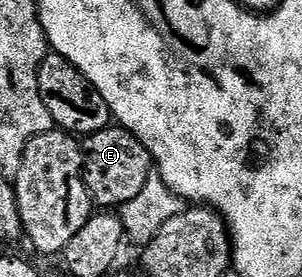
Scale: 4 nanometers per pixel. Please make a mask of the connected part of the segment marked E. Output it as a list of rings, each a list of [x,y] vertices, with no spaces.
[[[109,126],[83,137],[82,147],[84,150],[84,181],[88,187],[88,193],[92,195],[93,205],[99,206],[101,209],[119,210],[124,207],[126,202],[134,202],[134,198],[138,198],[138,194],[142,194],[142,186],[146,186],[146,182],[154,174],[152,156],[146,150],[146,146],[142,142],[138,142],[138,138],[134,138],[134,134],[130,134],[122,127]]]

